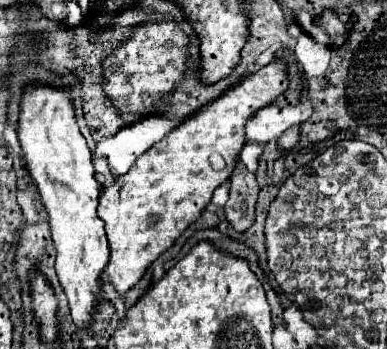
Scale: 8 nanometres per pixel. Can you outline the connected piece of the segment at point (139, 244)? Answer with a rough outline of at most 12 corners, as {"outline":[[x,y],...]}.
{"outline":[[269,62],[101,190],[117,294],[231,176],[247,118],[287,90]]}

